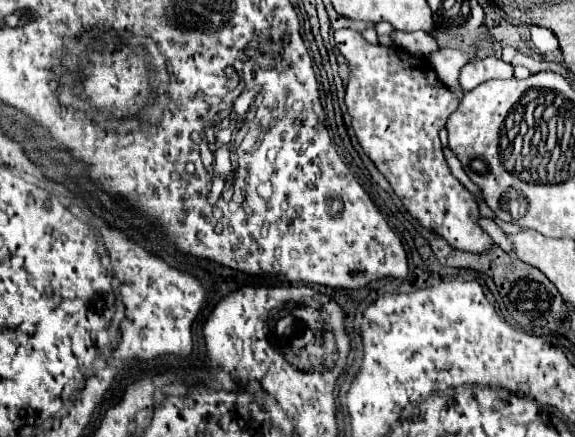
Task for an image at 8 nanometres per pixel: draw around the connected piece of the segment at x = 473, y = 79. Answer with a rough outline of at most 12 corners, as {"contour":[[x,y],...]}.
{"contour":[[487,56],[459,76],[465,92],[493,78],[513,78],[513,66]]}

